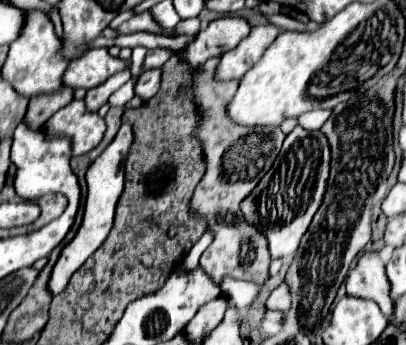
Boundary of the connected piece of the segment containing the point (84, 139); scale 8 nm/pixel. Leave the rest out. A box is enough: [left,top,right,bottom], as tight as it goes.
[44,101,106,155]

